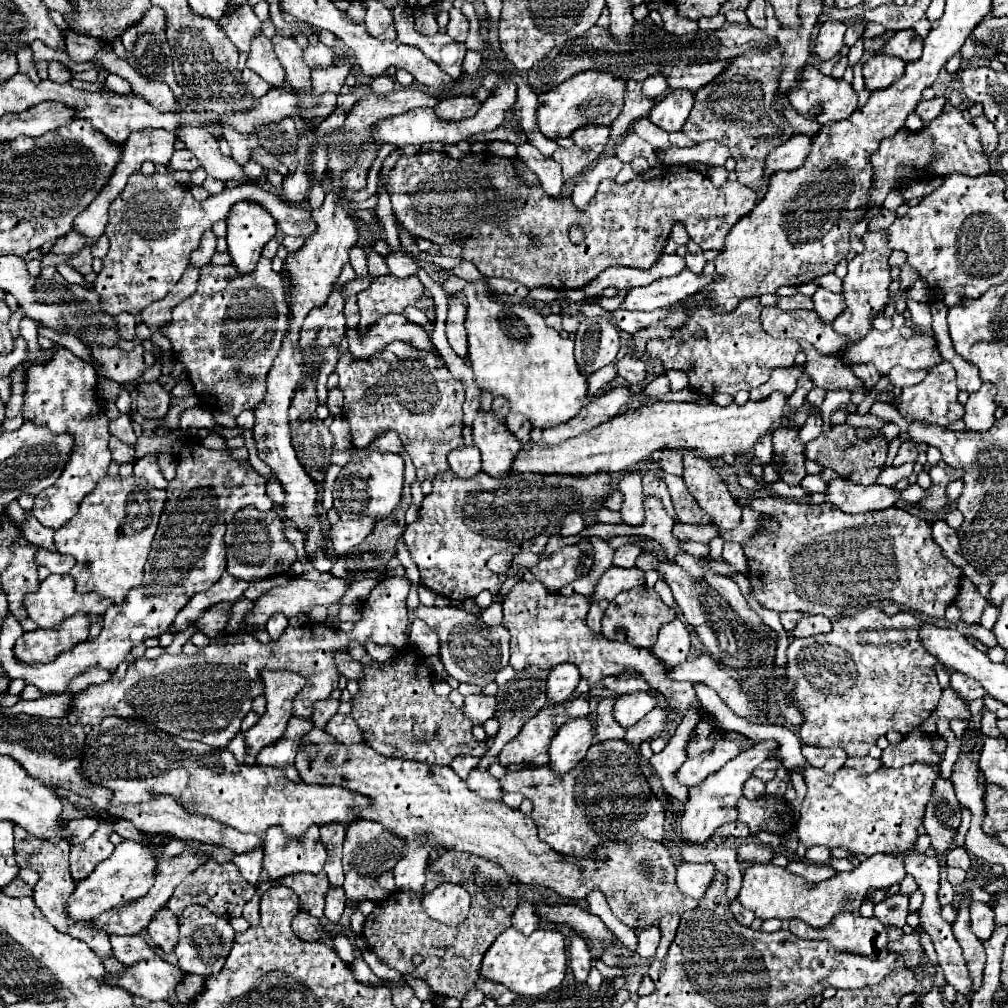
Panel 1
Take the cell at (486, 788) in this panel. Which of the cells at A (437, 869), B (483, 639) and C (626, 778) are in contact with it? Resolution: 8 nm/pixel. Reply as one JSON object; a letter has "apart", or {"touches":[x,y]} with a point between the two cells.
{"A":"apart","B":"apart","C":{"touches":[500,786]}}

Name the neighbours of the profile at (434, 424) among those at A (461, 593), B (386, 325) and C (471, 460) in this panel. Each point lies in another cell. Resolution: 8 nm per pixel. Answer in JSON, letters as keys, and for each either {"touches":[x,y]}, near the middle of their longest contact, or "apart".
{"A":{"touches":[439,473]},"B":{"touches":[387,345]},"C":{"touches":[449,453]}}

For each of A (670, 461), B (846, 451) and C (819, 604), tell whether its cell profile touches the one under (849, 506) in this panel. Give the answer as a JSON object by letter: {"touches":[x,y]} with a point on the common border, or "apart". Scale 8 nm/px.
{"A":"apart","B":{"touches":[857,483]},"C":{"touches":[857,513]}}

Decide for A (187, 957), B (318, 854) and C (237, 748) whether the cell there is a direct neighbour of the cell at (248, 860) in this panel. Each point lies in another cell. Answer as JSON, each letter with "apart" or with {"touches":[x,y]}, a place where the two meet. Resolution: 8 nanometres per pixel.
{"A":"apart","B":{"touches":[262,859]},"C":"apart"}

